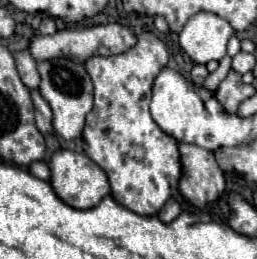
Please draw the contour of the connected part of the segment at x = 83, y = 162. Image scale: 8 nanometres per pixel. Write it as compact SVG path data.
M57 150L49 160L49 168L51 168L49 184L53 186L55 194L73 208L83 208L83 210L93 208L101 202L103 196L107 196L111 192L105 172L85 154L79 154L73 150Z

